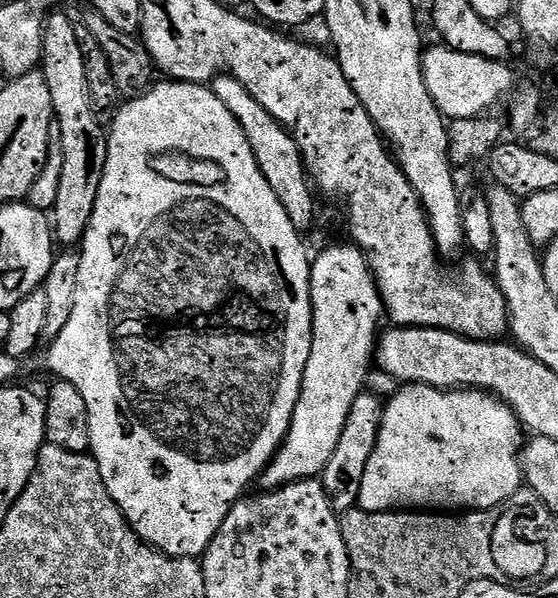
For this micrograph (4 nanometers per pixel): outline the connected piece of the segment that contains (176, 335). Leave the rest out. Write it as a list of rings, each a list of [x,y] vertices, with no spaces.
[[[161,79],[140,95],[126,101],[129,102],[125,106],[122,104],[116,110],[118,113],[117,118],[113,121],[113,126],[110,124],[107,129],[109,139],[107,163],[103,167],[103,179],[99,183],[99,195],[95,199],[95,211],[91,215],[91,223],[85,232],[84,241],[79,246],[81,262],[79,263],[79,287],[75,291],[75,307],[71,307],[71,319],[67,319],[67,327],[63,327],[63,331],[59,331],[59,335],[53,341],[48,342],[49,354],[45,357],[45,365],[51,372],[57,373],[53,375],[56,375],[60,380],[75,383],[75,387],[79,387],[79,395],[83,395],[89,412],[89,426],[91,427],[89,448],[91,455],[97,461],[99,475],[103,475],[103,483],[107,483],[107,491],[111,495],[111,499],[115,499],[119,511],[123,511],[129,526],[141,536],[141,540],[161,553],[166,553],[168,557],[197,559],[204,554],[205,549],[211,543],[211,539],[215,539],[215,535],[219,531],[223,519],[227,519],[231,507],[246,496],[248,489],[245,488],[252,481],[254,484],[260,478],[263,470],[269,466],[273,456],[277,454],[278,447],[285,442],[285,437],[289,434],[289,424],[301,394],[303,371],[307,367],[307,359],[313,342],[313,300],[309,294],[311,253],[305,250],[305,245],[301,242],[304,241],[302,234],[298,233],[297,228],[291,223],[291,219],[287,219],[287,211],[283,211],[283,203],[279,203],[279,199],[275,199],[275,191],[271,191],[267,179],[263,179],[263,171],[259,169],[259,163],[255,161],[255,151],[251,151],[251,143],[247,141],[243,127],[239,127],[235,115],[231,115],[231,111],[227,111],[227,107],[223,107],[223,103],[215,96],[208,84]]]

